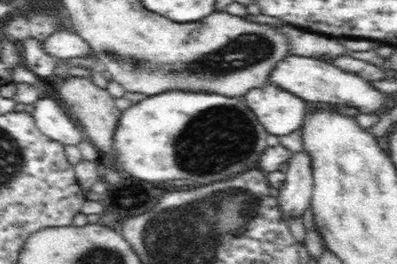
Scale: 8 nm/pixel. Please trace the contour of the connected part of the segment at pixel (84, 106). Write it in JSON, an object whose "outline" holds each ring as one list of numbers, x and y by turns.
{"outline":[[74,75,63,77,57,91,60,99,69,105,66,111,86,135,86,139,98,147,101,154,105,152,113,154,114,129,117,128,121,111,114,104,114,98,110,93,96,86,91,78,74,77]]}

